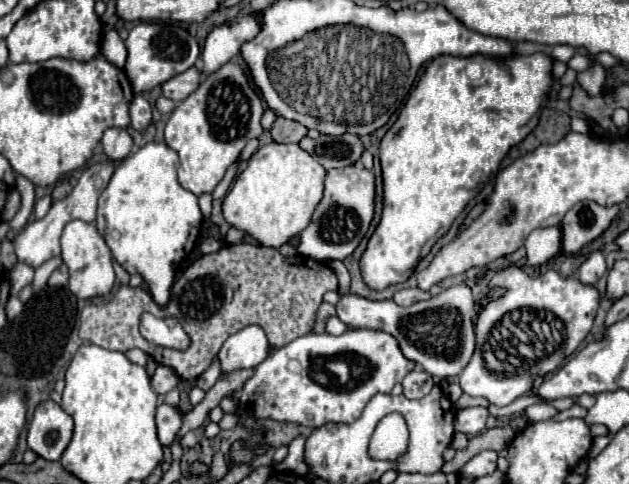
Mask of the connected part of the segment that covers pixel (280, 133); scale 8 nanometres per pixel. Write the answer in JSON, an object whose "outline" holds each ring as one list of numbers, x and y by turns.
{"outline":[[278,116,270,128,270,136,274,142,300,142,306,136,306,128,300,122,294,120,286,120,282,116]]}

